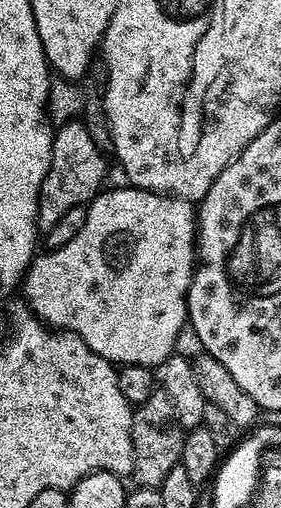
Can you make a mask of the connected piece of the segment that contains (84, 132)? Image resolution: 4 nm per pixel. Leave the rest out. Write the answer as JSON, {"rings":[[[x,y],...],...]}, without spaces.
{"rings":[[[71,120],[61,125],[52,135],[52,159],[50,168],[42,180],[36,225],[46,232],[70,212],[75,206],[87,207],[88,203],[100,193],[105,185],[104,173],[108,166],[104,163],[104,154],[92,134],[80,120]]]}

